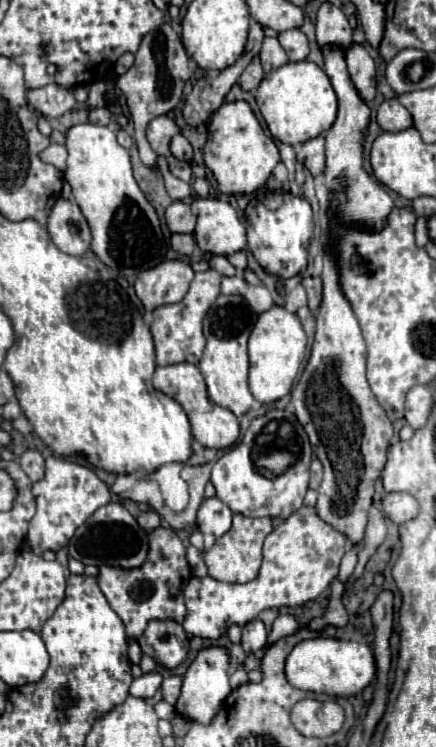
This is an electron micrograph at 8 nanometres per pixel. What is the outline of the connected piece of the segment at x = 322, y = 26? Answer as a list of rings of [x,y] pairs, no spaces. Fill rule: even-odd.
[[[321,3],[317,11],[317,43],[335,43],[343,49],[351,45],[351,27],[343,11],[331,3]]]

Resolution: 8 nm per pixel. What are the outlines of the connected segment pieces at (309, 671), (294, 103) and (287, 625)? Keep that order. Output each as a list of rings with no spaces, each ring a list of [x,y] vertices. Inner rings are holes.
[[[317,637],[297,643],[285,661],[285,677],[293,687],[303,691],[333,695],[333,697],[351,697],[363,691],[375,679],[375,659],[367,643]]]
[[[289,61],[265,75],[257,91],[257,105],[271,135],[287,145],[305,143],[307,139],[329,131],[337,117],[337,97],[331,81],[327,73],[311,61]]]
[[[279,615],[279,617],[275,619],[275,623],[273,623],[271,633],[269,633],[269,643],[279,641],[281,637],[293,635],[293,633],[297,631],[297,627],[299,627],[299,623],[297,623],[295,617],[291,617],[291,615]]]

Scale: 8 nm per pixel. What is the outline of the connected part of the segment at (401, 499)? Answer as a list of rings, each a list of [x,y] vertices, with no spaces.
[[[387,493],[383,499],[383,513],[397,525],[417,517],[419,503],[409,493]]]

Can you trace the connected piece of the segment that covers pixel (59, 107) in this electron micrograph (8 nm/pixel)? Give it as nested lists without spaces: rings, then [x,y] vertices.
[[[55,83],[39,87],[39,89],[27,89],[27,101],[29,105],[39,111],[43,117],[61,117],[63,113],[71,111],[75,105],[75,97],[71,89],[63,89]]]

